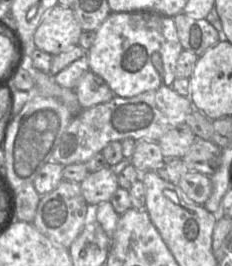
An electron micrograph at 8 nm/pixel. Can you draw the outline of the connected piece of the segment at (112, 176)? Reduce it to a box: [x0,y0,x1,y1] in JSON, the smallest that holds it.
[80,167,119,205]

